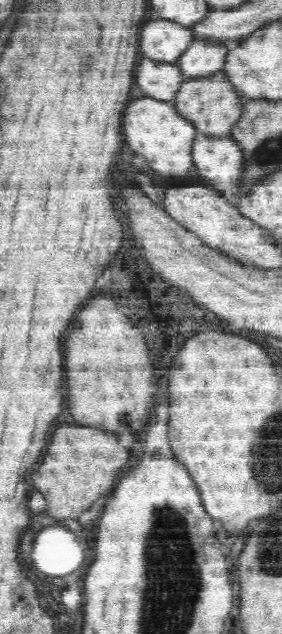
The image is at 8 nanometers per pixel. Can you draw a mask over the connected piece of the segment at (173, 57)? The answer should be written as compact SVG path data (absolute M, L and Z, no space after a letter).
M153 18L139 32L143 57L157 62L176 63L194 40L191 28L177 22Z

